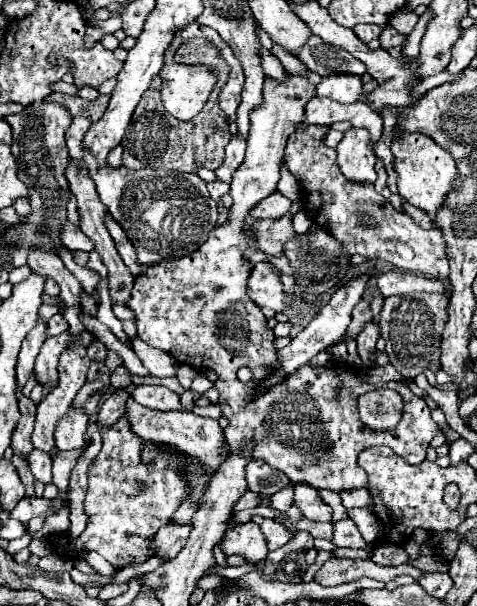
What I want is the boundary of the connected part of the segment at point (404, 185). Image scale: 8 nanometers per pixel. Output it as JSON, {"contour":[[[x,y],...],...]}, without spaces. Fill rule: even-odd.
{"contour":[[[407,133],[395,139],[391,149],[395,155],[395,171],[399,173],[397,177],[399,195],[407,199],[411,205],[425,209],[435,219],[435,213],[443,203],[443,197],[451,189],[451,183],[457,181],[459,177],[451,153],[447,153],[445,149],[439,149],[439,145],[431,141],[431,137],[423,137],[421,133]]]}

